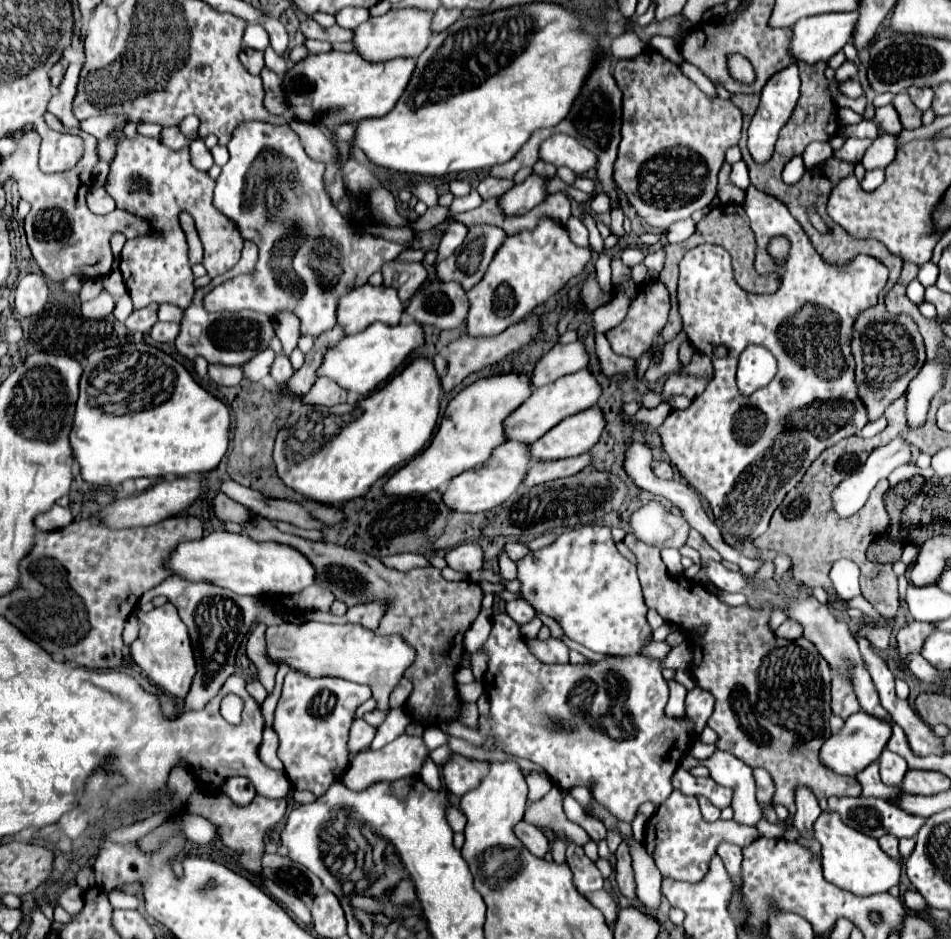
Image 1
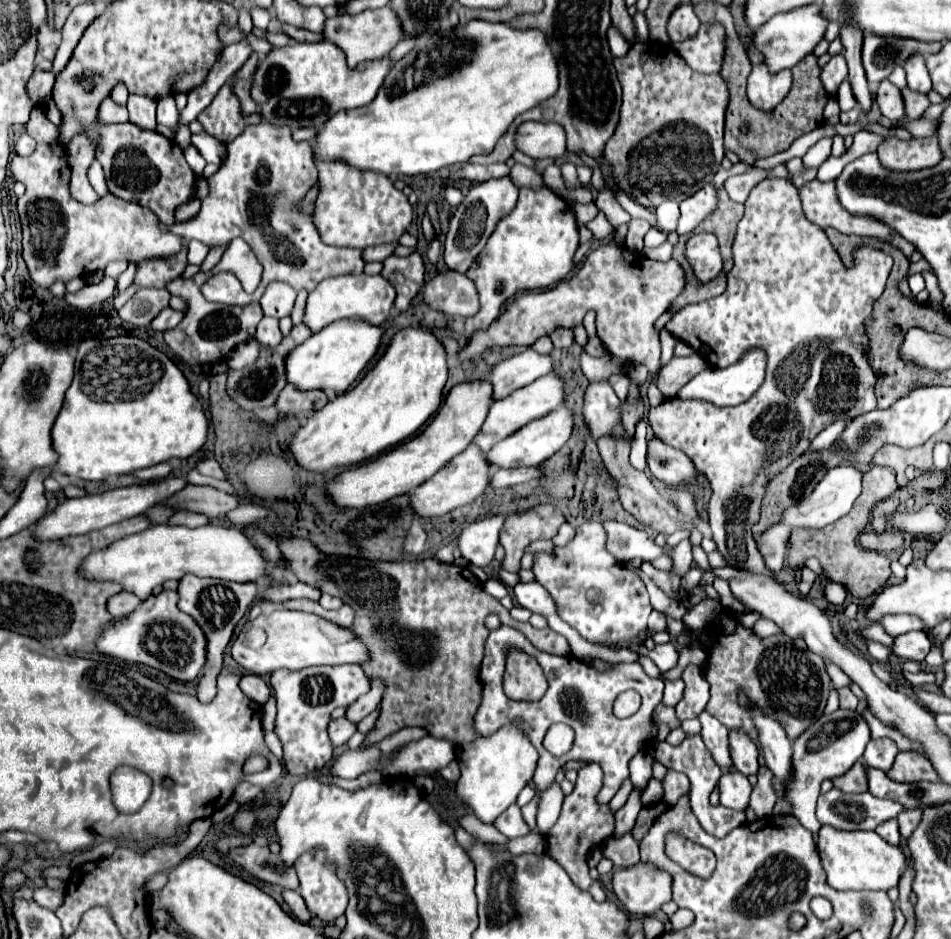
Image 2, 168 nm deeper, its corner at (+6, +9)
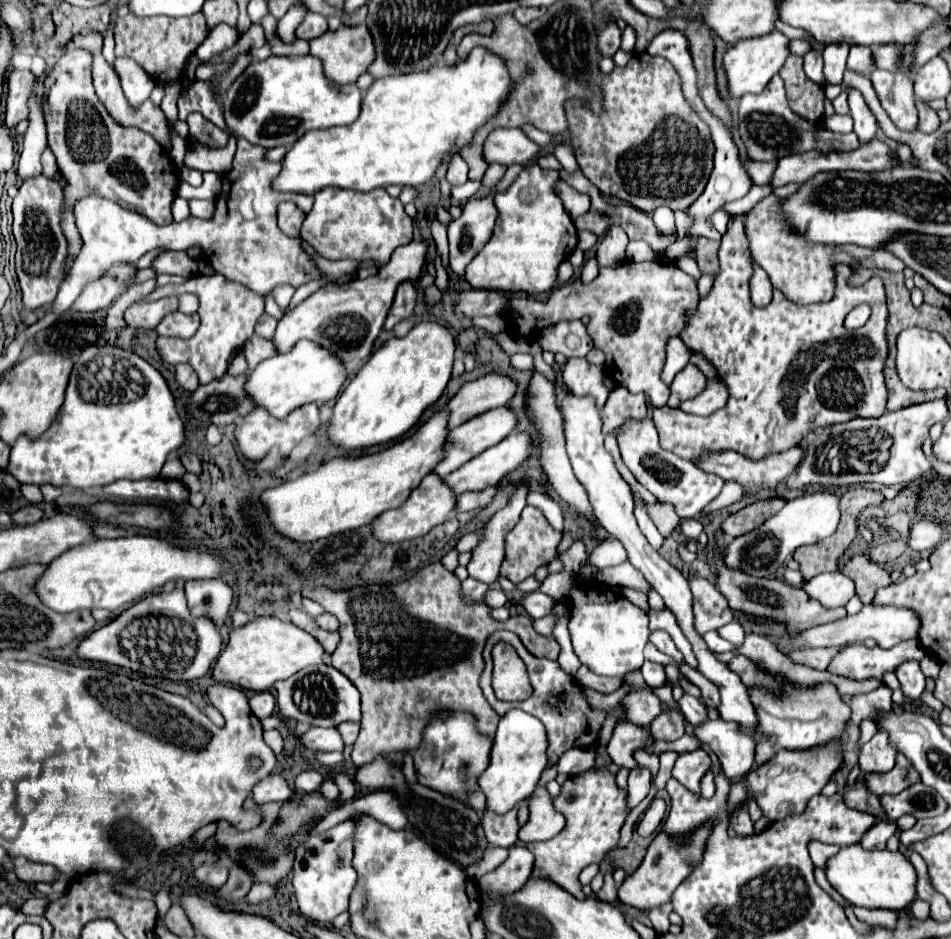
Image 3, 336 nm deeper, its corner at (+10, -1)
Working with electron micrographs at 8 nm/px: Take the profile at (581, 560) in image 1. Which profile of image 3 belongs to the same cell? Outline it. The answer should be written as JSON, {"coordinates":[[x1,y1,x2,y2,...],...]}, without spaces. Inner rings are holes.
{"coordinates":[[574,580,570,590,570,638,576,656,584,666,600,676,624,676,640,670,644,664,644,646,650,636,648,616,642,608,634,606,628,598,616,594,608,586,590,580]]}

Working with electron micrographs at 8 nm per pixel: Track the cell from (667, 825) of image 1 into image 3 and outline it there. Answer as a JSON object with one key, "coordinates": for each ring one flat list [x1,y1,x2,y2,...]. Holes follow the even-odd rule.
{"coordinates":[[618,722,614,728,614,734,608,742,608,756,614,760,618,766,626,768,636,768,638,764,634,762,633,752,644,746,644,740,648,736,648,730,632,724,632,722]]}

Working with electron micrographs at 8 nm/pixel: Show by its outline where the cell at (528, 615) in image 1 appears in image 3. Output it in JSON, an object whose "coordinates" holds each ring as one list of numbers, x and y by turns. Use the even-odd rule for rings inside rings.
{"coordinates":[[536,590,536,592,530,592,530,594,524,596,522,606,524,606,524,610,528,612,530,618,544,618,552,610,554,602,556,600,552,596,546,596,544,592]]}

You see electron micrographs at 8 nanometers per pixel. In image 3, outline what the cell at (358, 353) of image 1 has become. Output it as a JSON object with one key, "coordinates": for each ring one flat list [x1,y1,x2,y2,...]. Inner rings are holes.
{"coordinates":[[300,340,286,354,278,354,260,362,246,380,246,394,254,400,256,406,268,410,272,418,280,420,304,404,334,400,344,380,346,368,334,354,310,340]]}

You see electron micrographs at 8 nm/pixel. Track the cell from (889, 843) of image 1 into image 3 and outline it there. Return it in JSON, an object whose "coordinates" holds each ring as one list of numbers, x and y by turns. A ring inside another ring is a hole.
{"coordinates":[[878,822,872,828,868,828,868,834,864,834,864,838,858,844,864,846,864,850,884,850,886,840,894,834,894,830,894,822]]}

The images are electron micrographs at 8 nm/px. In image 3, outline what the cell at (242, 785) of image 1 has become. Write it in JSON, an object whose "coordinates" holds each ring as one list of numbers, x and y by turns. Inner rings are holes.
{"coordinates":[[270,774,266,776,264,780,260,780,256,786,254,786,254,800,258,804,264,804,264,802,284,802,292,796,292,790,286,782,286,778,282,774]]}

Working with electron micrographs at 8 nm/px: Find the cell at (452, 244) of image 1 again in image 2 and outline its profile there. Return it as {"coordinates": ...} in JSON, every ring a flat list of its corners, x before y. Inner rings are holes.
{"coordinates":[[434,238,428,247,426,256,432,264,436,265,442,255,442,243,438,238]]}

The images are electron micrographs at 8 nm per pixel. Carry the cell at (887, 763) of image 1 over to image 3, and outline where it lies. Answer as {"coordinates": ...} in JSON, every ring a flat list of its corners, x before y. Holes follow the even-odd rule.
{"coordinates":[[878,730,860,750,862,772,888,772,896,762,896,750,888,742,888,734]]}

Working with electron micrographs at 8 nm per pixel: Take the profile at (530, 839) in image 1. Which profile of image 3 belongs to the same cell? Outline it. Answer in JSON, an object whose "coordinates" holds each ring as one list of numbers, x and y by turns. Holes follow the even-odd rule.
{"coordinates":[[512,808,508,814,492,814,490,810,484,812,482,818,482,826,484,826,484,834,488,838,488,842,492,846,500,846,500,848,510,848,518,842,518,822,516,822,516,808]]}

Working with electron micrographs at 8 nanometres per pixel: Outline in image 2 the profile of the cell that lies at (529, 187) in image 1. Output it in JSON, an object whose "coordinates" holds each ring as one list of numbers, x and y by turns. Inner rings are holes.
{"coordinates":[[510,176,486,180,482,184,474,184,470,188,470,192,466,194,466,198,462,200,462,204,456,208,454,216,450,218,448,234,444,240,444,262,446,262,446,266,450,270,464,274,470,268,470,264,478,258,478,254,484,250,486,240,494,232,496,224,512,212,512,208,516,206,516,200,518,200,518,188,510,180]]}

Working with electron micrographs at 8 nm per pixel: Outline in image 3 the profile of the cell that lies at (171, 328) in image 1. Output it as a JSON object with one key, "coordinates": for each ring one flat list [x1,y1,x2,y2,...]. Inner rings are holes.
{"coordinates":[[172,312,168,314,156,328,158,336,178,336,178,338,190,338,200,326,198,314,182,314]]}

